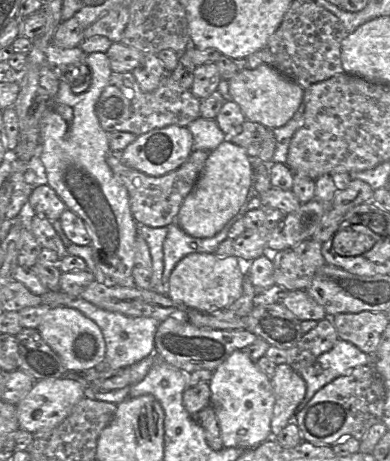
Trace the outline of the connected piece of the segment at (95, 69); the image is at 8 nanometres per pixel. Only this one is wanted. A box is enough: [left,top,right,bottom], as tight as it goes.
[40,52,138,287]

